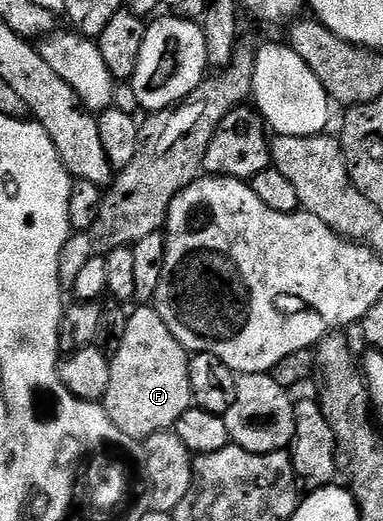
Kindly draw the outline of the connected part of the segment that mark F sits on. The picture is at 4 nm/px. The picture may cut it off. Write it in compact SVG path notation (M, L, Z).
M141 305L138 311L128 312L129 320L121 342L116 344L109 364L111 382L103 406L107 417L115 421L115 429L127 433L127 437L143 441L160 431L176 428L179 417L194 406L189 376L190 352L185 350L167 329L163 317L159 317L156 306Z

